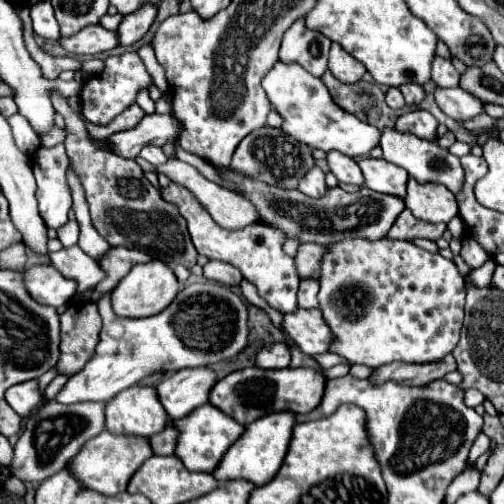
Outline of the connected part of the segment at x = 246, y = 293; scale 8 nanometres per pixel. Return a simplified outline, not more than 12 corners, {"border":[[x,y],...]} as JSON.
{"border":[[247,279],[239,283],[243,297],[251,305],[265,309],[269,315],[275,309],[267,307],[267,301],[259,297],[255,285]]}

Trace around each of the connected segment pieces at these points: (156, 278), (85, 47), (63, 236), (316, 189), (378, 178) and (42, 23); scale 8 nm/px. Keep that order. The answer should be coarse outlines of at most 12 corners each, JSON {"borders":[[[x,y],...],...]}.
{"borders":[[[159,259],[135,265],[111,293],[119,317],[151,317],[179,293]],[[89,25],[61,37],[67,53],[97,55],[117,47],[117,33]],[[69,221],[59,233],[63,247],[77,245],[79,223]],[[315,165],[299,183],[307,197],[327,193],[325,173]],[[365,157],[365,185],[405,197],[409,173],[385,159]],[[49,1],[31,5],[33,31],[45,39],[59,39]]]}

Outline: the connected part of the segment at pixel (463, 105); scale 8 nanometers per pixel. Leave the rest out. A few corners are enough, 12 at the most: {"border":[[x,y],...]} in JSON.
{"border":[[437,87],[439,109],[455,121],[483,113],[483,103],[461,87]]}

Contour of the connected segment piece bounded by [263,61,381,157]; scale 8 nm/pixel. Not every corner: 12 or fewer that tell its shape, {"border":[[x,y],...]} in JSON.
{"border":[[277,61],[263,89],[283,131],[363,157],[379,129],[341,109],[323,81]]}

